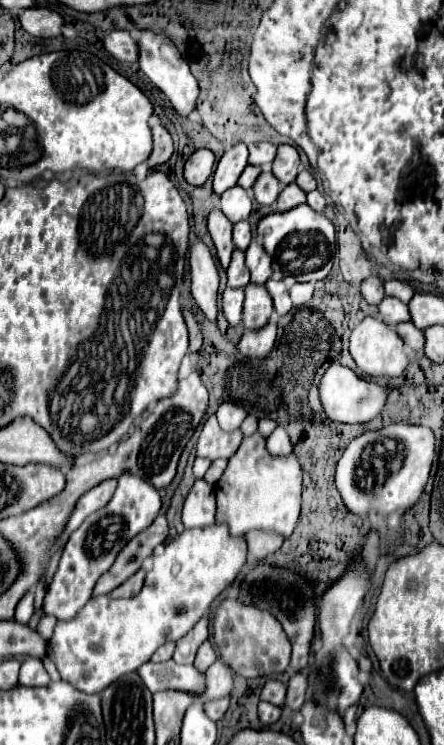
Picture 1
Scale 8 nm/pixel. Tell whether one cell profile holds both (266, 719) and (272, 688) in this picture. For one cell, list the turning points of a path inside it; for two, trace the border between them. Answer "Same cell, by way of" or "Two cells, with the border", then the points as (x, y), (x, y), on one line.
Two cells, with the border (260, 701), (266, 701), (267, 703), (276, 705), (277, 707), (280, 707), (283, 711)

